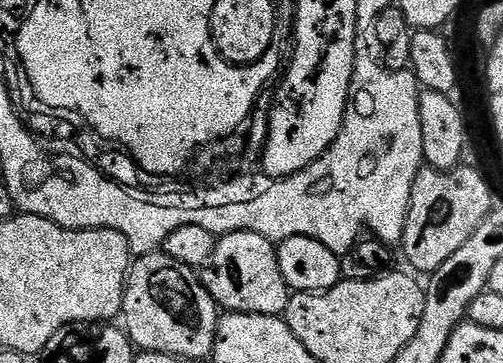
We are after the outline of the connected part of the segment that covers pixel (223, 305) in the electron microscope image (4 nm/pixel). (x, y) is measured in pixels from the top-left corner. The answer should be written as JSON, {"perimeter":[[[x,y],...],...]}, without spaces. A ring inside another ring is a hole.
{"perimeter":[[[230,233],[216,240],[212,259],[202,271],[204,288],[210,292],[217,308],[231,313],[283,316],[288,307],[290,288],[278,269],[277,244],[258,233]]]}

